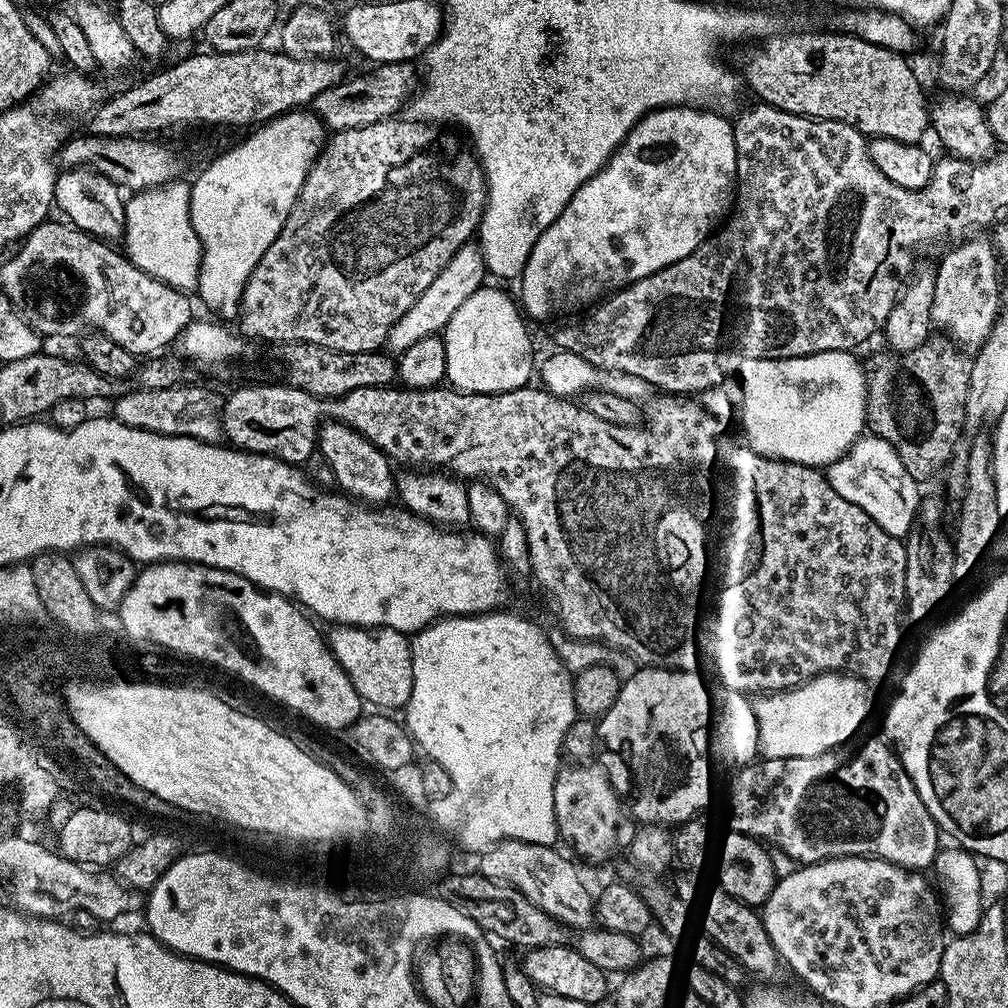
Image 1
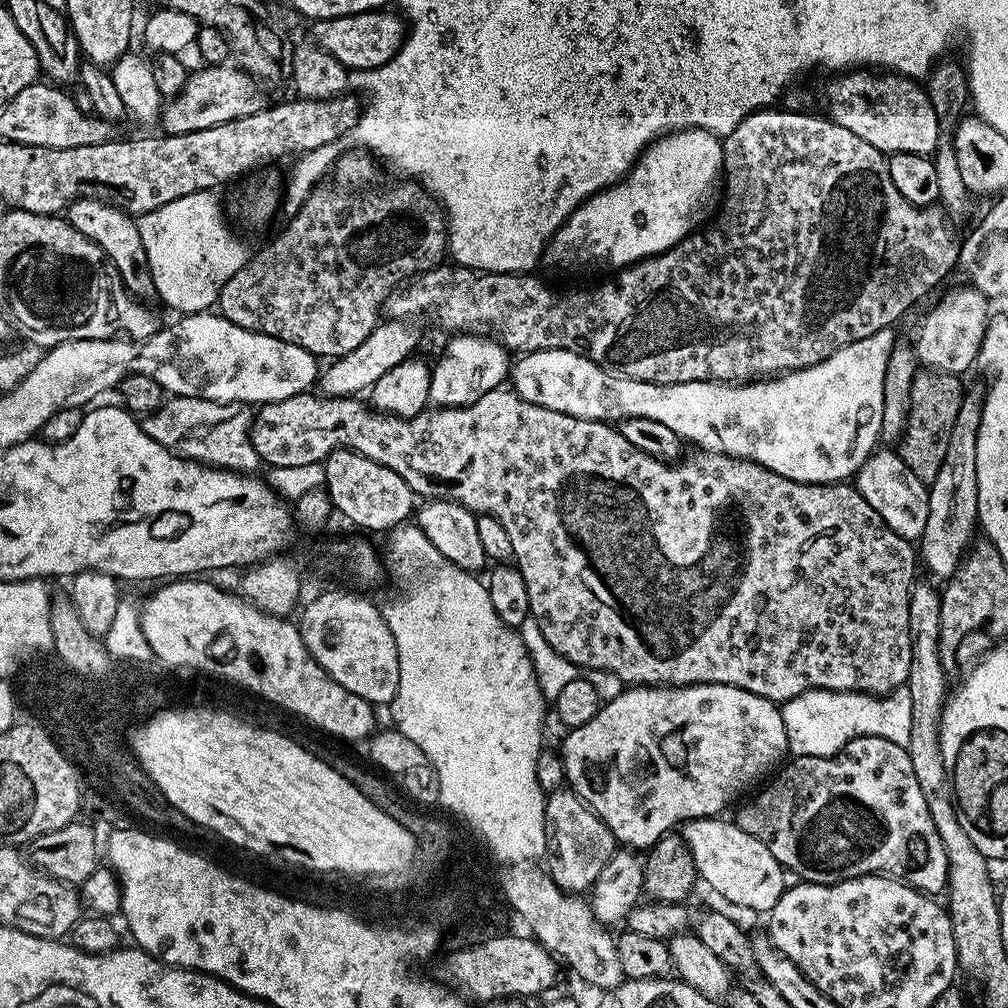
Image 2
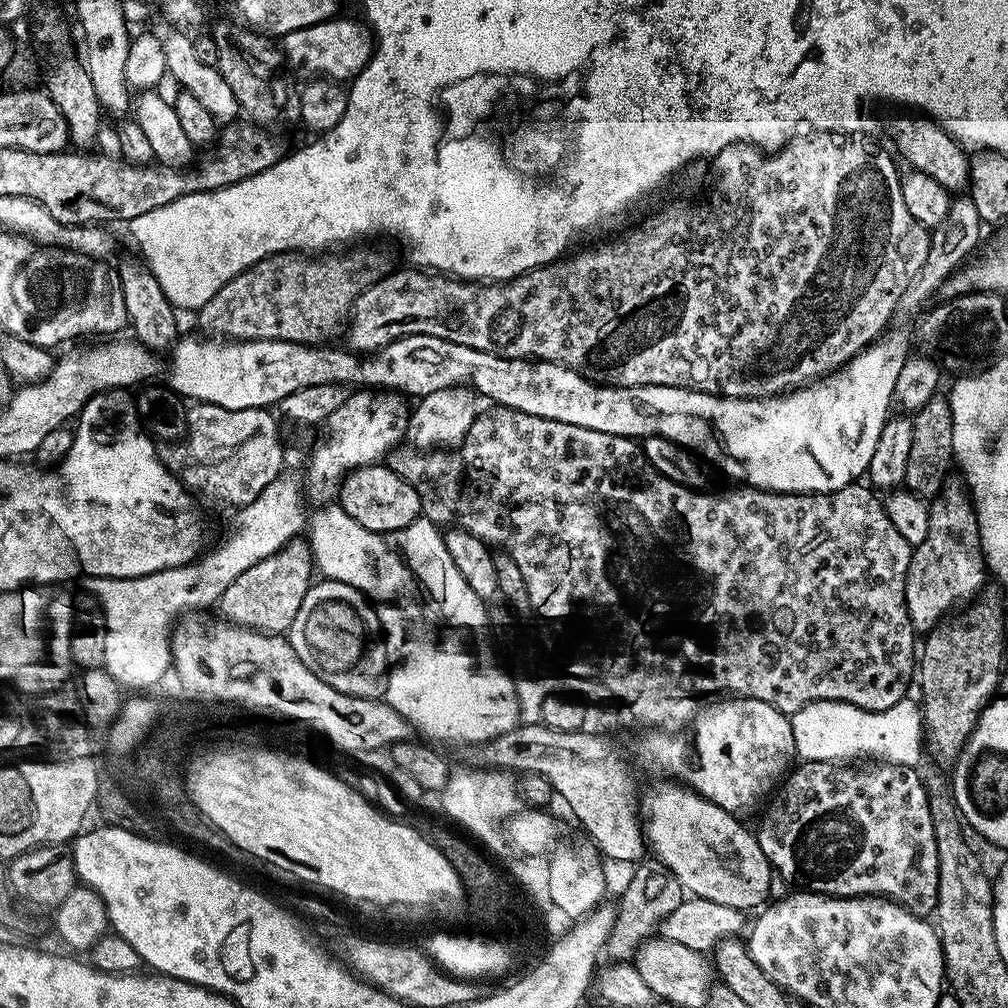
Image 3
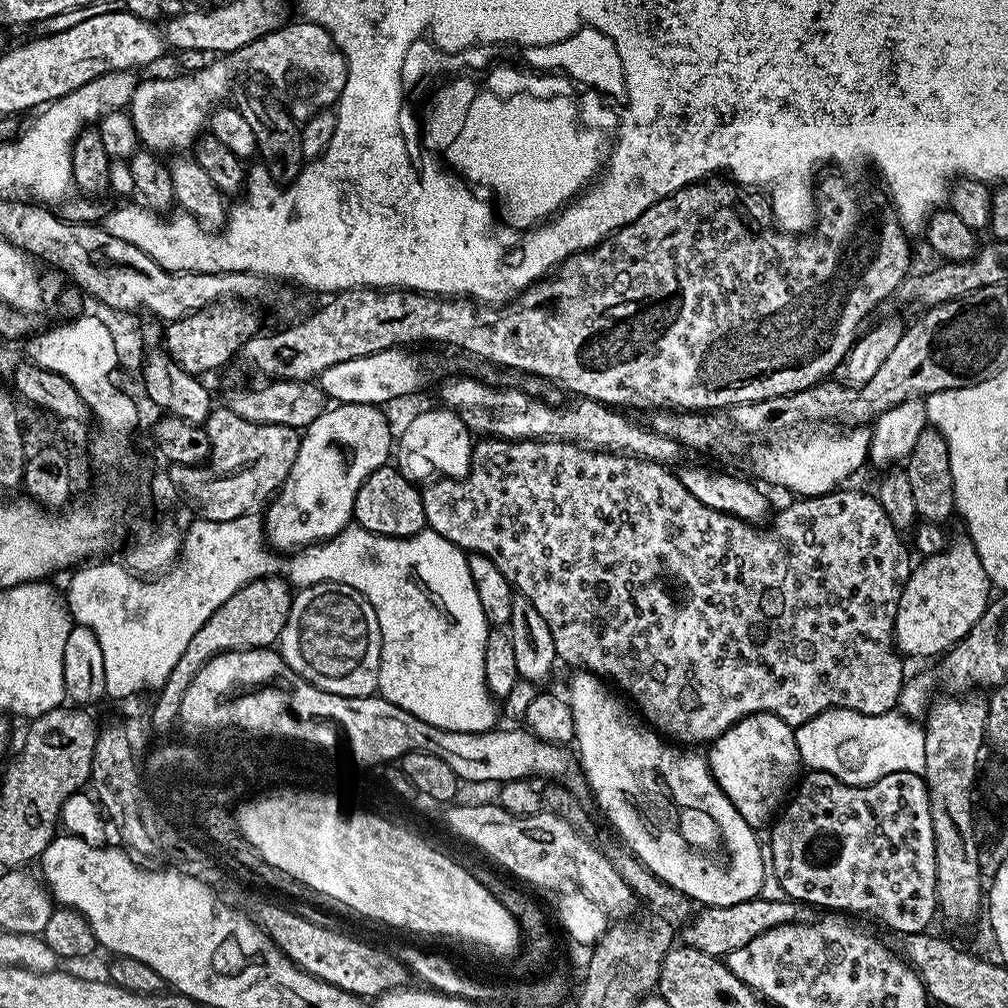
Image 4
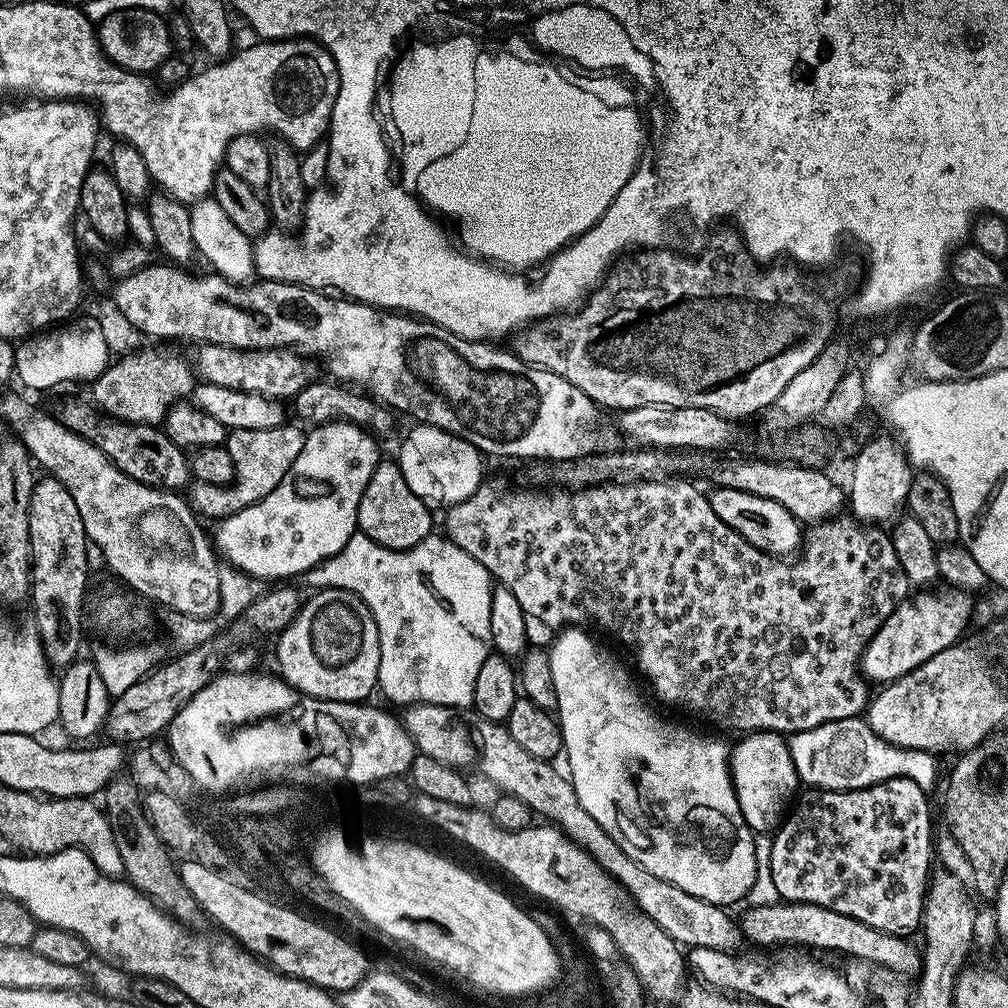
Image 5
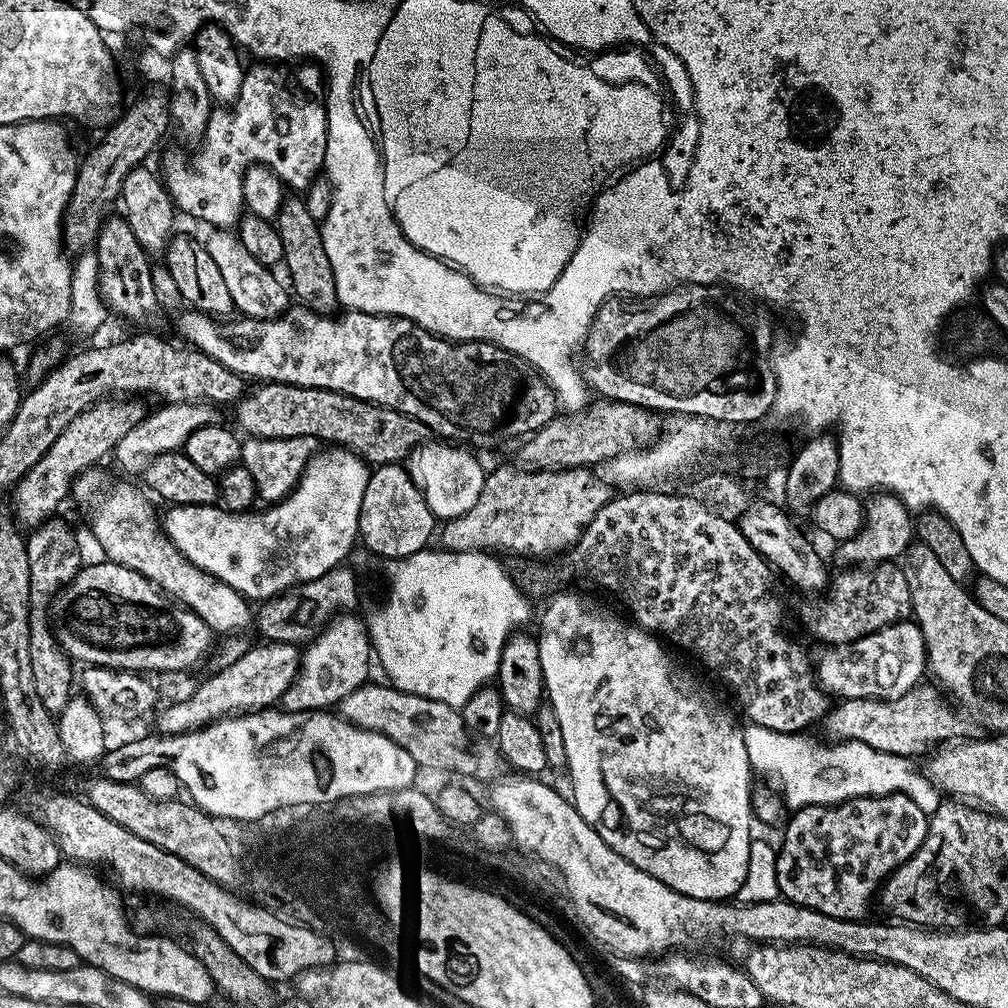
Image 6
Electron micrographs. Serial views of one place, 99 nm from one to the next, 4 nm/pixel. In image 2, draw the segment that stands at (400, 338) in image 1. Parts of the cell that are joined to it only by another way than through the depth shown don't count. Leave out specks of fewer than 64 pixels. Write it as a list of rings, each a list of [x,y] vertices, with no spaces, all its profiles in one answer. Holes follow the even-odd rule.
[[[387,319],[376,325],[368,338],[351,353],[331,361],[318,380],[319,391],[326,396],[351,396],[367,391],[388,370],[415,353],[420,336],[409,321]]]

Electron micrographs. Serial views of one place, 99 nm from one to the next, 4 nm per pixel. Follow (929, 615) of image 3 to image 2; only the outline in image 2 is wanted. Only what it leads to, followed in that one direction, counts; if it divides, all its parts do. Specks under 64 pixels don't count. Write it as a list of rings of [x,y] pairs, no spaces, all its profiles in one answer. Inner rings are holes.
[[[969,387],[964,393],[962,410],[958,410],[958,422],[954,422],[954,430],[950,434],[950,442],[946,446],[946,458],[942,458],[942,470],[938,470],[938,478],[928,485],[928,501],[930,502],[930,514],[926,514],[926,530],[918,541],[918,556],[924,564],[940,579],[940,582],[947,581],[949,576],[964,558],[964,553],[972,547],[974,537],[978,532],[978,426],[982,418],[984,408],[984,396],[976,388]]]

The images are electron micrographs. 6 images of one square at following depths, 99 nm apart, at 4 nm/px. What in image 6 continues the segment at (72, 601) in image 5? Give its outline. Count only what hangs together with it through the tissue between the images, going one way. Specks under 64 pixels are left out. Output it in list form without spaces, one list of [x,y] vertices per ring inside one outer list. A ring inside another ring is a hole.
[[[52,516],[27,535],[27,557],[30,565],[30,666],[33,667],[35,690],[46,710],[58,716],[67,706],[74,688],[71,657],[60,647],[50,621],[51,600],[71,582],[82,567],[76,551],[76,536],[67,522]]]

